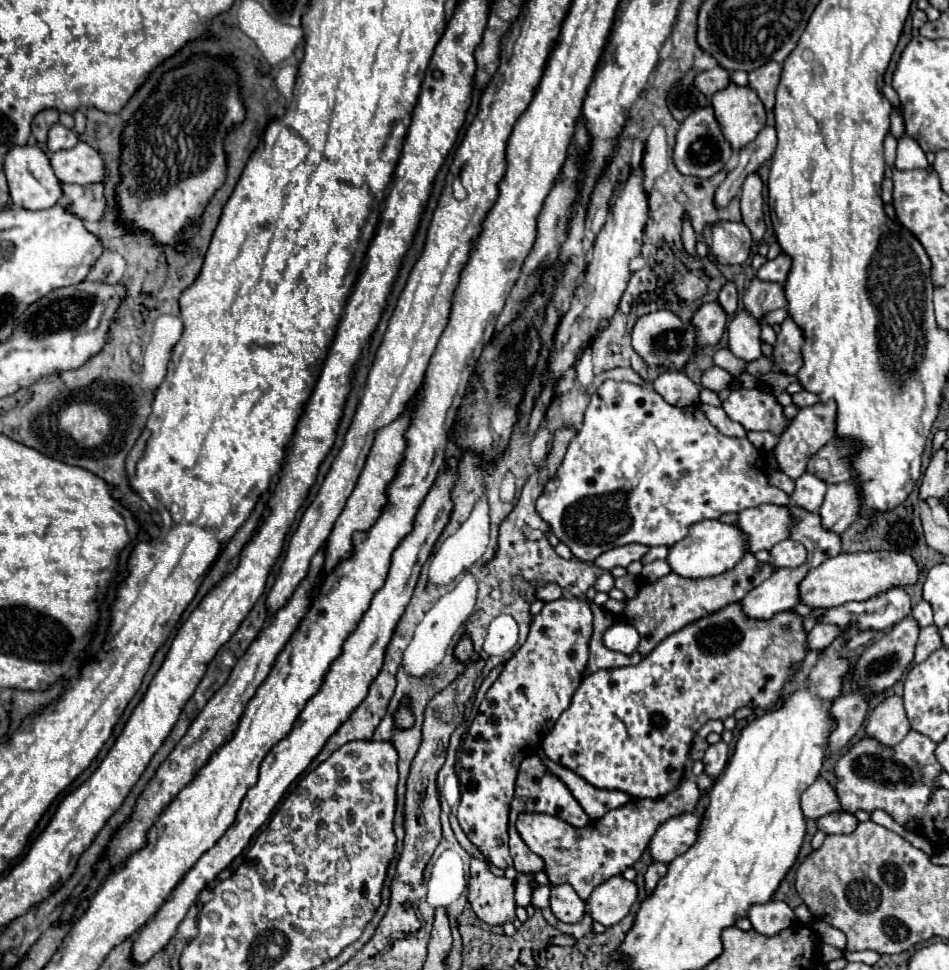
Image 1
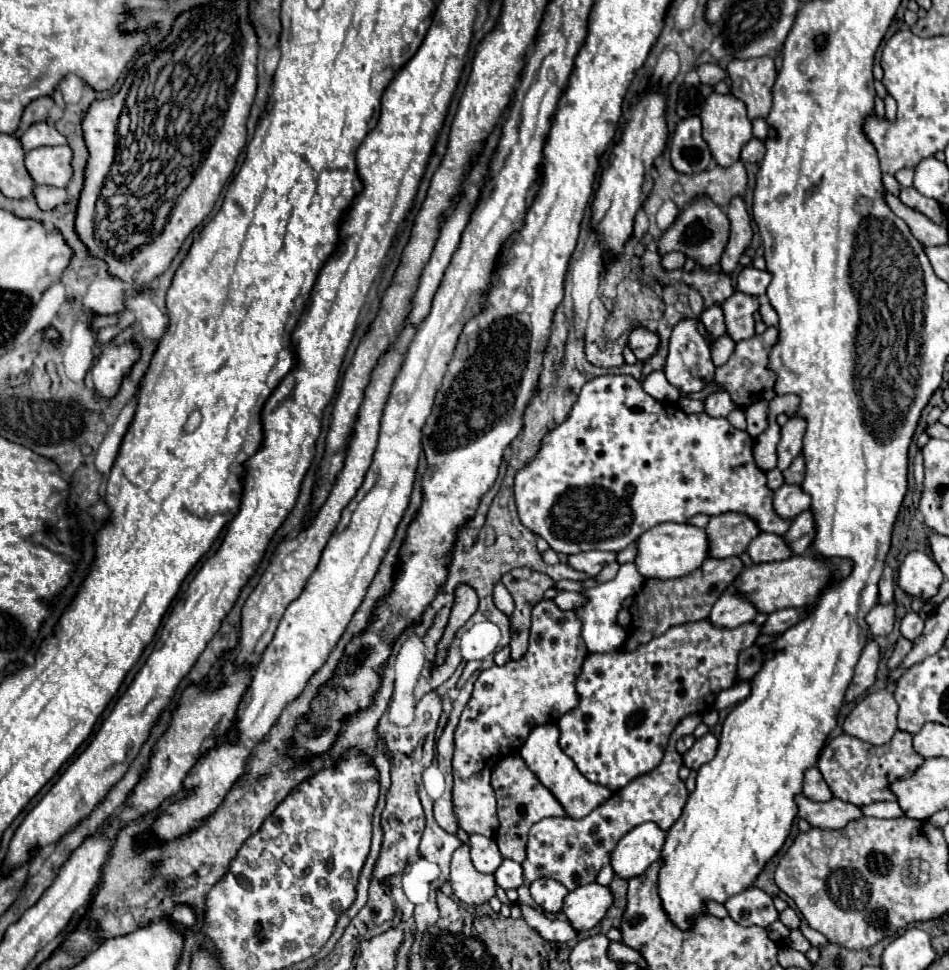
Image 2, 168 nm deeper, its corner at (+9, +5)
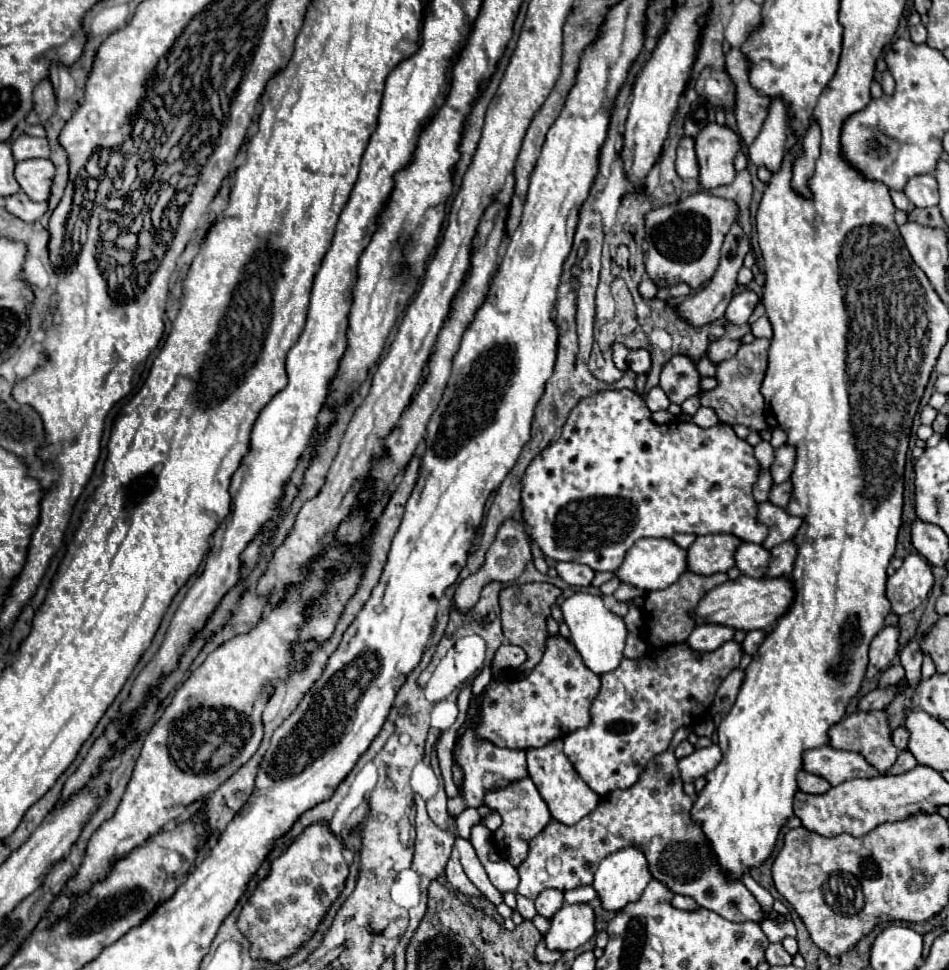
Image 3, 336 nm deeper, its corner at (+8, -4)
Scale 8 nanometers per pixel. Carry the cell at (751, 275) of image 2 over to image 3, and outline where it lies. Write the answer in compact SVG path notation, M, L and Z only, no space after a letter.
M744 289L740 291L738 295L732 297L728 309L726 309L726 319L730 323L736 323L736 325L744 325L748 321L748 317L752 315L752 311L756 309L756 305L760 303L760 297L750 291L750 289Z

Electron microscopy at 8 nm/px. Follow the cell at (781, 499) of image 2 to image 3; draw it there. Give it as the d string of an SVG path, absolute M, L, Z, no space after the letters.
M760 503L758 509L758 521L768 525L770 533L762 547L772 549L774 545L780 545L788 539L792 539L798 533L798 527L802 525L802 519L796 515L790 515L784 507L774 507L772 503Z

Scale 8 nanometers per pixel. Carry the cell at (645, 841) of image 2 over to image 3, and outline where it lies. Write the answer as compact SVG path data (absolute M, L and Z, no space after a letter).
M624 847L602 859L592 885L598 891L602 905L610 911L618 911L626 903L636 901L650 879L646 855L642 855L638 847Z

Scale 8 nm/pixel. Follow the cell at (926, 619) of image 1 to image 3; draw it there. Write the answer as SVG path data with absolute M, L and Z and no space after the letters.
M912 637L908 641L908 645L900 651L900 663L906 669L910 687L916 687L916 683L920 681L920 667L922 667L922 651L920 651L918 637Z

